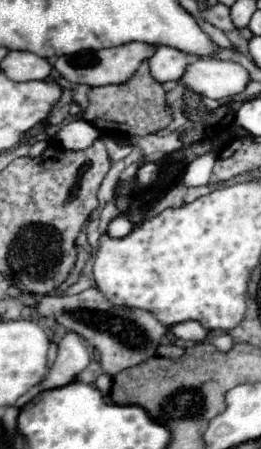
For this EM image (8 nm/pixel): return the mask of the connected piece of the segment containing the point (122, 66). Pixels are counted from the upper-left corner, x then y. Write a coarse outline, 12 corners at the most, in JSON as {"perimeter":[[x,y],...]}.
{"perimeter":[[158,45],[64,55],[54,67],[90,87],[130,81]]}

